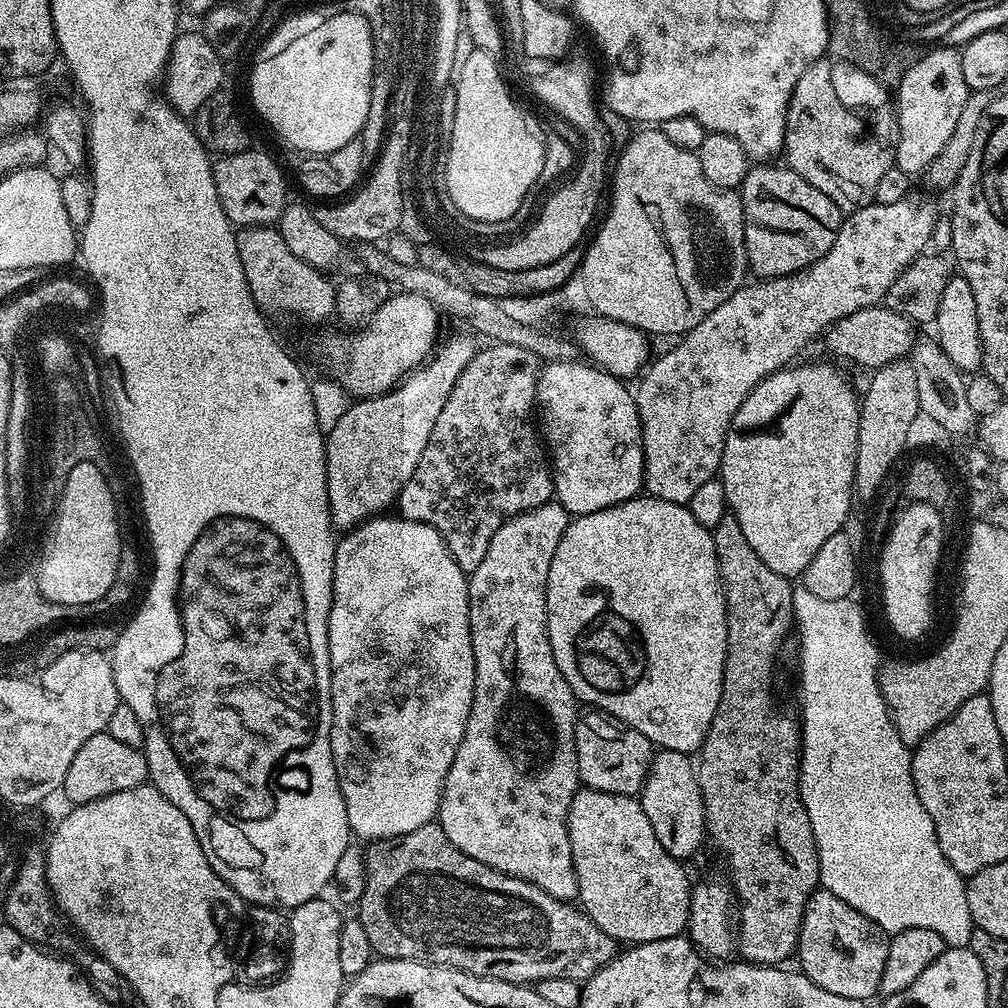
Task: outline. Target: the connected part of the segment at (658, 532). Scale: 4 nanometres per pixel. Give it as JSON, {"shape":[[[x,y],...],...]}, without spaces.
{"shape":[[[641,494],[606,510],[569,519],[562,534],[562,542],[558,542],[558,550],[554,550],[554,558],[550,562],[546,614],[554,662],[558,662],[562,678],[566,678],[570,690],[581,705],[588,704],[584,706],[591,706],[618,718],[623,724],[629,724],[657,749],[689,754],[699,749],[710,730],[710,722],[714,722],[714,710],[718,710],[718,702],[722,698],[722,678],[728,645],[728,611],[724,601],[724,584],[720,580],[720,567],[714,550],[714,538],[709,528],[702,526],[702,522],[698,522],[698,518],[690,514],[687,506]]]}

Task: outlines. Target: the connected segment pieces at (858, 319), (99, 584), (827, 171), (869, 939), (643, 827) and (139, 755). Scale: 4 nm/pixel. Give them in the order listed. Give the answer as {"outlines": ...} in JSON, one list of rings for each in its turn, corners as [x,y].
{"outlines":[[[[885,306],[863,308],[829,326],[822,343],[836,356],[845,356],[867,370],[875,370],[895,360],[903,360],[911,353],[914,343],[914,324],[902,314]]],[[[88,458],[78,460],[74,470],[70,470],[70,479],[61,490],[54,513],[52,541],[48,549],[43,549],[38,560],[40,573],[38,570],[34,576],[46,599],[66,606],[82,606],[108,596],[110,582],[114,582],[120,561],[122,543],[115,502],[107,485],[105,469],[91,462]]],[[[819,63],[810,65],[802,74],[802,78],[798,78],[788,103],[783,155],[788,156],[787,167],[800,174],[806,182],[810,182],[811,186],[817,187],[826,194],[826,197],[832,199],[845,213],[857,212],[858,209],[873,203],[882,174],[886,174],[886,170],[893,168],[896,163],[896,137],[891,131],[882,134],[880,140],[871,142],[856,140],[856,134],[858,134],[858,126],[853,124],[848,124],[839,130],[830,130],[829,125],[822,122],[822,68]]],[[[817,890],[806,902],[806,910],[802,914],[798,945],[799,971],[808,976],[810,982],[822,986],[822,990],[830,990],[830,994],[838,994],[838,998],[871,1001],[871,996],[875,997],[880,990],[882,969],[886,967],[889,939],[889,933],[882,931],[870,918],[858,914],[854,906],[846,906],[842,898],[823,890]]],[[[581,787],[570,802],[568,811],[568,833],[570,834],[570,854],[574,858],[574,870],[576,871],[576,881],[578,882],[578,904],[583,912],[589,916],[610,938],[625,945],[645,944],[646,942],[658,942],[662,938],[681,935],[688,926],[688,911],[691,909],[692,888],[688,876],[684,873],[685,865],[676,860],[666,850],[662,850],[662,842],[656,840],[654,826],[650,826],[650,818],[642,810],[639,799],[622,794],[606,794],[602,790]]],[[[105,730],[94,734],[94,738],[83,744],[78,754],[74,754],[74,762],[70,762],[70,770],[66,770],[62,796],[69,800],[69,805],[75,806],[101,800],[106,798],[106,794],[118,794],[122,790],[139,788],[148,779],[148,757],[143,751],[110,738]]]]}

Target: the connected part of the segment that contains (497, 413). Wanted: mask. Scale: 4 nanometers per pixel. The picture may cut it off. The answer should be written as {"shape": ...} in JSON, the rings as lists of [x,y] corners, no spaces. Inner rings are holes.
{"shape":[[[493,342],[487,346],[489,348],[481,347],[477,351],[450,390],[450,398],[446,398],[446,406],[442,406],[434,430],[430,430],[430,442],[426,442],[426,450],[422,450],[422,458],[418,458],[418,466],[414,474],[410,474],[410,482],[400,491],[398,501],[398,512],[404,519],[429,524],[440,532],[454,562],[458,562],[466,574],[478,570],[490,538],[494,538],[509,516],[529,512],[549,503],[554,496],[552,473],[541,437],[534,424],[532,429],[531,422],[524,420],[534,412],[542,361],[521,346]]]}

